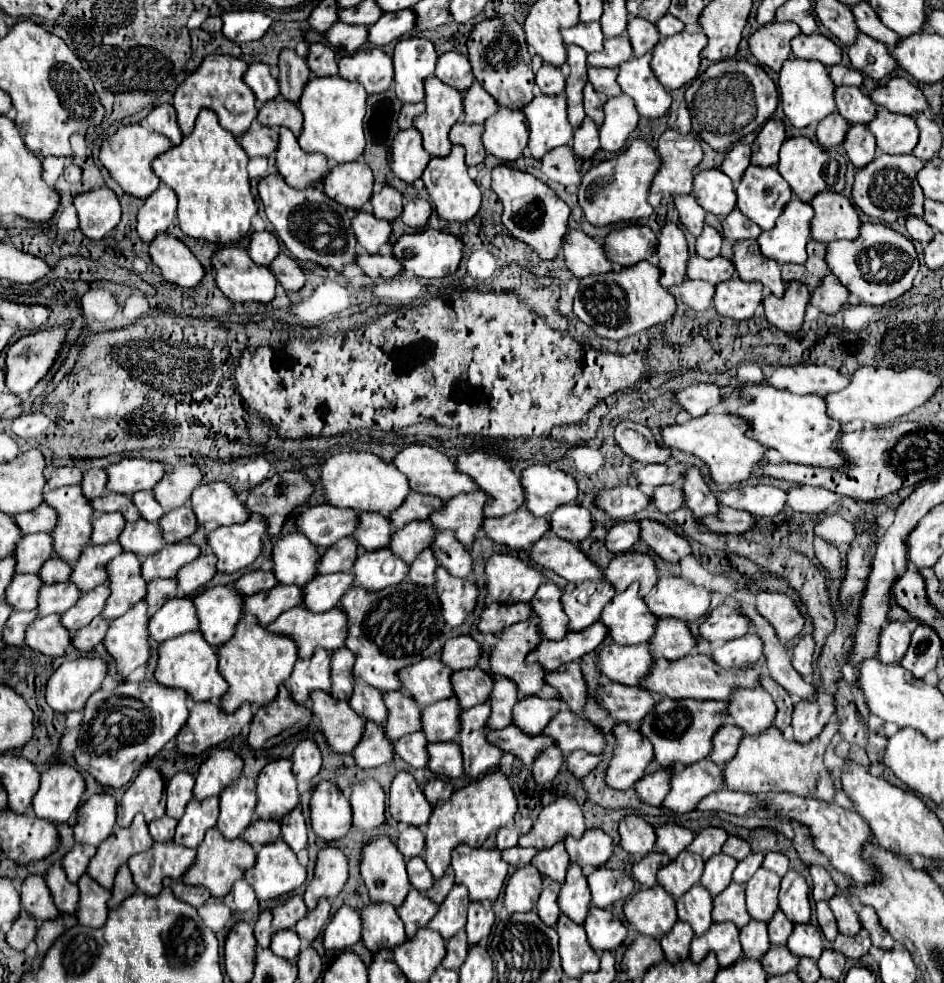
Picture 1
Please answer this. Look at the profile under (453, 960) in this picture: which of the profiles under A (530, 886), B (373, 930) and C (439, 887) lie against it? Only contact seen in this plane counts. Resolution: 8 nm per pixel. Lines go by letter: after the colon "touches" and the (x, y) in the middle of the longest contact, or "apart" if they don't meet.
A: apart
B: apart
C: apart

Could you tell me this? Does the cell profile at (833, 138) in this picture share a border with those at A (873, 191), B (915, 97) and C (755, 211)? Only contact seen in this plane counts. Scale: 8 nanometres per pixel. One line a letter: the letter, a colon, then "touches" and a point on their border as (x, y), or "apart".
A: apart
B: apart
C: apart

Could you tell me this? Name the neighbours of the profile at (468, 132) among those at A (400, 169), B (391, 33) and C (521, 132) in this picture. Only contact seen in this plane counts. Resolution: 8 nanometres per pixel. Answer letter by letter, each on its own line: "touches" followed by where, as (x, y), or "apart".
A: apart
B: apart
C: touches (481, 140)

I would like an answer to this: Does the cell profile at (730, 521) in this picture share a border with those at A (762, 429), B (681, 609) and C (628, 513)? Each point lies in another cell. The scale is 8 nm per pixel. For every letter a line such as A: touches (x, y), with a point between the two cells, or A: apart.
A: apart
B: apart
C: apart

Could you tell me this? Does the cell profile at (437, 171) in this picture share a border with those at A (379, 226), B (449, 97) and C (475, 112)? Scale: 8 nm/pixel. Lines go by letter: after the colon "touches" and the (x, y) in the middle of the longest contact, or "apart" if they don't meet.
A: apart
B: touches (443, 155)
C: apart

